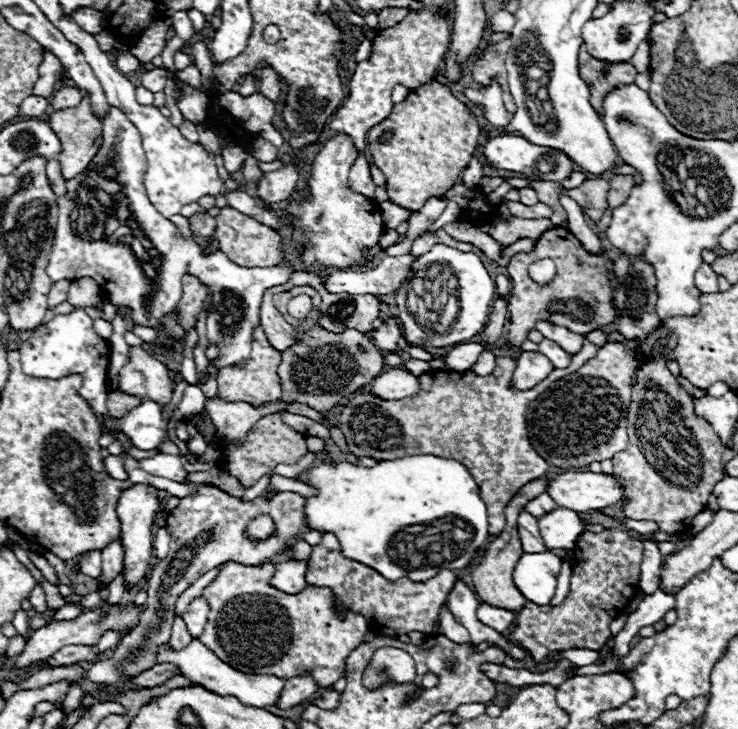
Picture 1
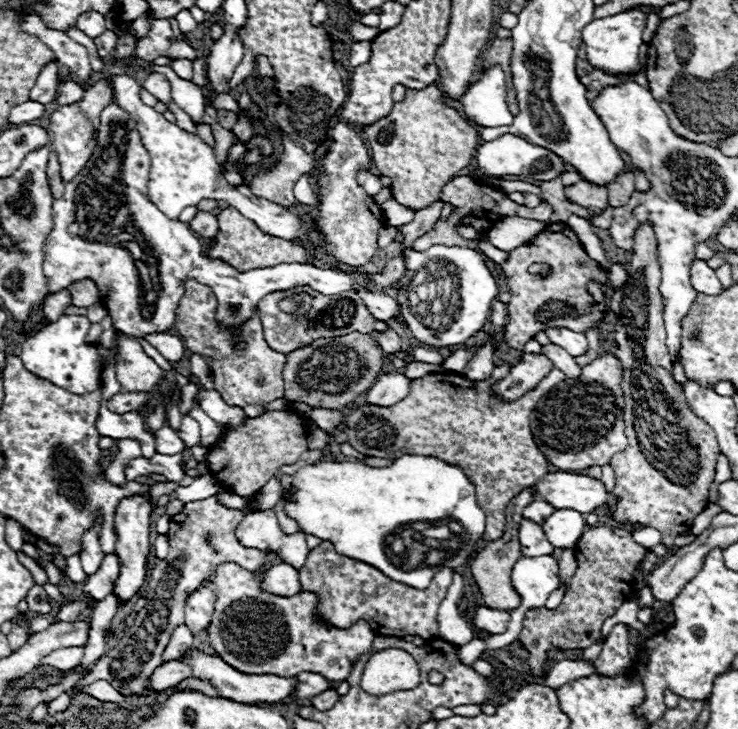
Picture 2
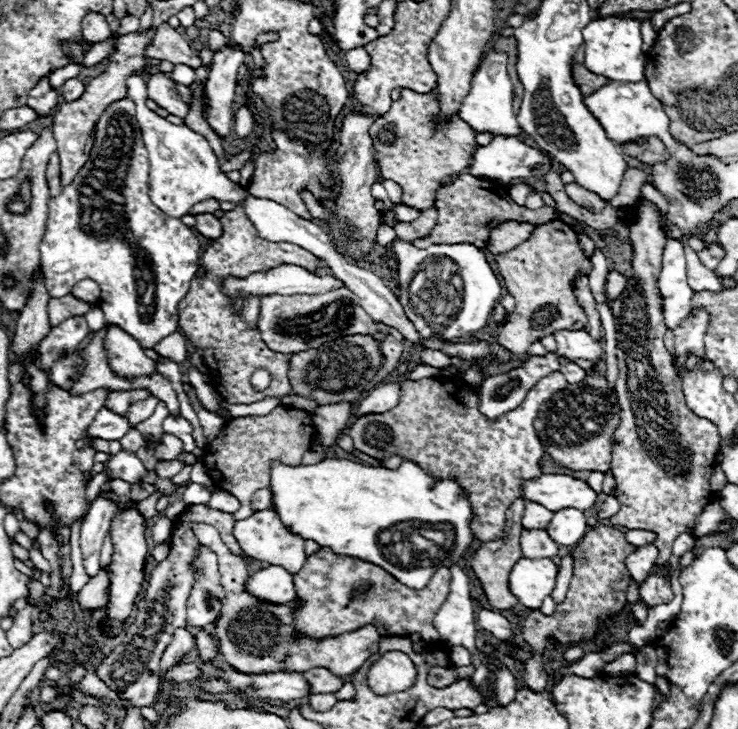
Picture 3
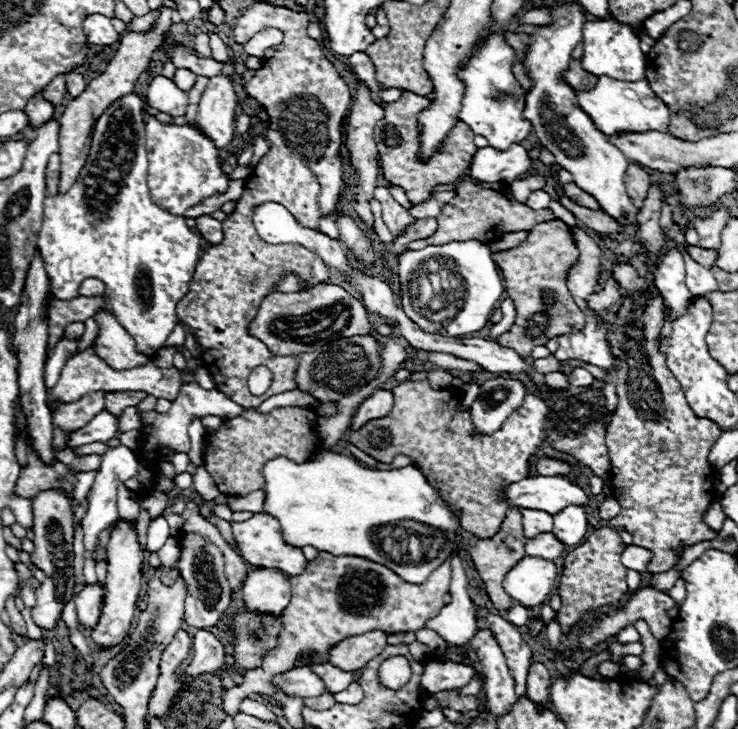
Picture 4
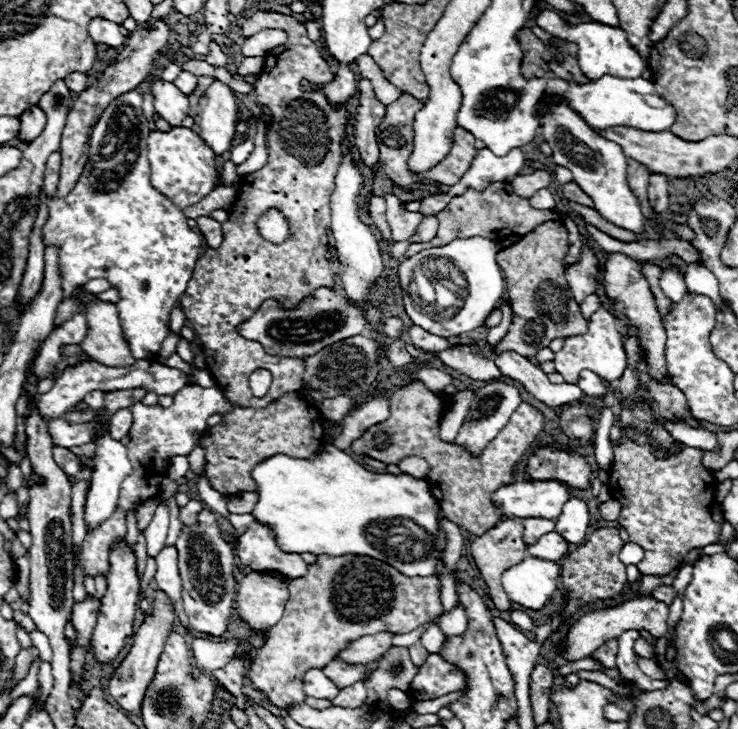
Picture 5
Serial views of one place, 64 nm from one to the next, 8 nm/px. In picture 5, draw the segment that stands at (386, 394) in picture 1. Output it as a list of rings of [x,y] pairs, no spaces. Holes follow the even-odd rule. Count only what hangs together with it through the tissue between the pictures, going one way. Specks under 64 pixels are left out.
[[[376,396],[368,402],[364,402],[362,406],[358,406],[356,410],[352,410],[350,414],[344,416],[344,432],[334,438],[334,446],[336,448],[350,448],[352,440],[358,438],[366,428],[370,428],[374,422],[384,422],[390,414],[390,400],[388,396]]]

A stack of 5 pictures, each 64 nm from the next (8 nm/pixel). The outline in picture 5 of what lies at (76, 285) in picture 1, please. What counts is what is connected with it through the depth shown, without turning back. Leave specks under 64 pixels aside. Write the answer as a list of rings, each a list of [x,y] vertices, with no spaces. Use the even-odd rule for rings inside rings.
[[[102,278],[88,280],[88,282],[84,284],[84,290],[86,290],[88,294],[100,294],[100,292],[104,292],[104,290],[108,290],[108,288],[110,288],[110,284],[108,284],[106,280],[102,280]]]

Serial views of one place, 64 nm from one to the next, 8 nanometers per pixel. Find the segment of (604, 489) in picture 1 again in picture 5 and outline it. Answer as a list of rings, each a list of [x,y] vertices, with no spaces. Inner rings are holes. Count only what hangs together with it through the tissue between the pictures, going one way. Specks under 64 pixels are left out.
[[[516,482],[494,492],[494,500],[502,506],[504,516],[540,516],[558,518],[562,506],[572,500],[574,494],[564,482]]]

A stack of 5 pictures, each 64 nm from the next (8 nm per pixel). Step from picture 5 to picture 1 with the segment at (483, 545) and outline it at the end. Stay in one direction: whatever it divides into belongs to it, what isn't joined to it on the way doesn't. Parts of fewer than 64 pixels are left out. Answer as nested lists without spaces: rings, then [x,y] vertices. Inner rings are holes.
[[[548,472],[548,474],[544,474],[544,476],[540,476],[540,478],[532,480],[532,482],[528,482],[528,484],[522,486],[522,488],[518,490],[518,494],[508,502],[508,506],[506,506],[506,510],[504,510],[504,514],[506,514],[506,526],[504,526],[504,530],[492,540],[492,544],[488,546],[482,562],[472,570],[472,582],[474,582],[476,594],[480,596],[480,600],[490,602],[490,604],[494,604],[494,606],[502,606],[502,608],[506,608],[506,610],[514,610],[514,612],[520,610],[520,608],[524,608],[526,598],[520,594],[520,590],[518,590],[516,584],[514,584],[514,568],[516,568],[520,556],[524,554],[522,542],[520,542],[520,536],[518,536],[516,518],[518,518],[518,510],[524,508],[526,502],[530,502],[530,498],[536,498],[538,494],[546,492],[548,482],[550,482],[552,478],[554,478],[554,474]]]

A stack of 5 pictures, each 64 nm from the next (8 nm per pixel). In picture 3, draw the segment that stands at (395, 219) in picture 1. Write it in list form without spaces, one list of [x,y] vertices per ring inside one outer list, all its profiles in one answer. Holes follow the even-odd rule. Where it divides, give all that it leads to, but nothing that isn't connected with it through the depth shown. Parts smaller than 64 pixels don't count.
[[[404,204],[394,206],[394,218],[398,222],[412,222],[412,220],[418,218],[418,214],[420,214],[420,210],[416,210],[416,208],[410,208],[410,206],[404,206]]]

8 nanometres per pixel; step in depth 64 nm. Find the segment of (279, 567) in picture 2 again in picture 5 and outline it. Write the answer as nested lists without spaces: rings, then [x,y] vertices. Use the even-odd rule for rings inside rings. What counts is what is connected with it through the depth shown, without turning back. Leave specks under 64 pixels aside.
[[[250,572],[240,580],[236,604],[252,628],[272,628],[282,618],[288,596],[288,582],[280,574]]]

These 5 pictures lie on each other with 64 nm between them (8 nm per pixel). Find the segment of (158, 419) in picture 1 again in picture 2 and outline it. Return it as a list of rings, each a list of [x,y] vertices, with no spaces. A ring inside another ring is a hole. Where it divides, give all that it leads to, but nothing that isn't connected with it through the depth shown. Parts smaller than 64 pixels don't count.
[[[104,404],[100,408],[100,414],[98,414],[98,432],[100,436],[110,436],[110,438],[134,438],[140,442],[140,448],[142,448],[142,456],[144,458],[150,458],[156,450],[156,436],[154,432],[146,430],[146,420],[148,416],[154,412],[154,404],[146,410],[146,412],[140,412],[140,410],[132,410],[132,412],[126,412],[126,414],[114,414],[110,412]]]

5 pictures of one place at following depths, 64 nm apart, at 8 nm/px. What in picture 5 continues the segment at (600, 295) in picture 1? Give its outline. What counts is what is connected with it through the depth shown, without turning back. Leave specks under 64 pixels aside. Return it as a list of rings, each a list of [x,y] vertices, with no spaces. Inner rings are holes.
[[[550,220],[524,236],[518,244],[498,252],[496,262],[506,278],[506,298],[512,304],[514,320],[496,350],[514,350],[526,358],[546,348],[554,338],[586,332],[586,320],[564,278],[564,258],[568,254],[568,230],[564,222]]]

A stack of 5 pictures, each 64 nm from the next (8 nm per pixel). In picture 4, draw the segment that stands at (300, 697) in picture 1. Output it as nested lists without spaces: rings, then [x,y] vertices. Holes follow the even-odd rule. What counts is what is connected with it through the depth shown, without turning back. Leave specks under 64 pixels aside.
[[[318,664],[318,666],[312,666],[312,670],[324,682],[326,690],[330,690],[332,694],[342,692],[350,682],[356,680],[356,672],[342,672],[330,664]]]

